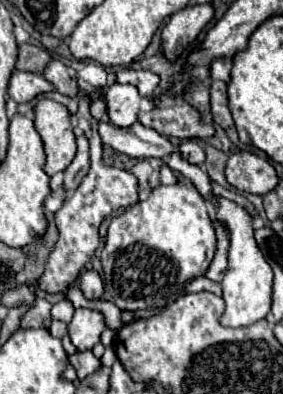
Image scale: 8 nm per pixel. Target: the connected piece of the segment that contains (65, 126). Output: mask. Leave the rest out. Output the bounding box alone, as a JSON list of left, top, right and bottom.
[35,99,75,177]

